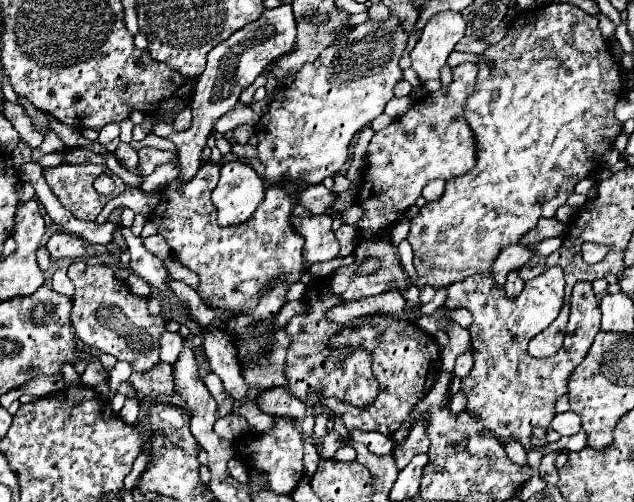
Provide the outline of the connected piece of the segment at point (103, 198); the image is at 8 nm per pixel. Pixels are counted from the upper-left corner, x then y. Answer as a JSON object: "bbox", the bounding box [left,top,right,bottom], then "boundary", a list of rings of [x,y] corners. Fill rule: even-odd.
{"bbox":[43,163,125,221],"boundary":[[[85,163],[85,165],[59,165],[59,167],[51,167],[51,169],[43,169],[43,175],[45,175],[45,181],[51,187],[51,191],[63,203],[63,207],[69,209],[77,219],[83,219],[83,221],[95,221],[97,215],[101,213],[101,209],[105,207],[105,203],[111,201],[113,197],[117,197],[125,189],[125,183],[117,175],[113,175],[105,165],[89,165],[89,163]],[[99,175],[109,175],[115,181],[117,187],[111,195],[99,195],[93,189],[93,181]]]}

